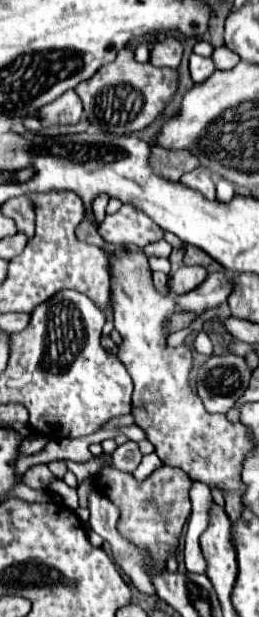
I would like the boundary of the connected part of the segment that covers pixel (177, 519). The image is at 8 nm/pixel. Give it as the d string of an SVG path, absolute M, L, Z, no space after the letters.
M107 460L105 468L95 476L95 486L99 490L103 490L103 494L109 496L109 500L113 504L119 506L119 510L121 510L121 518L117 522L119 532L123 536L127 536L129 540L145 546L149 556L153 558L155 566L159 566L159 570L161 570L165 566L169 552L173 552L177 548L181 528L187 522L187 518L191 516L189 490L191 490L193 482L187 474L183 474L183 470L173 468L173 466L163 466L163 468L155 470L139 486L139 482L133 480L131 474L123 474L123 472L111 468L109 464L111 464L111 460Z

